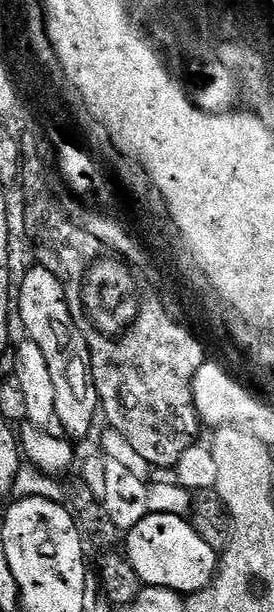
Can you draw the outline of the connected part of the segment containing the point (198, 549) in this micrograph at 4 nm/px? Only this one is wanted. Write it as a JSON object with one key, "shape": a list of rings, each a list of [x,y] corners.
{"shape":[[[149,512],[125,533],[123,551],[140,584],[148,588],[190,595],[211,585],[218,573],[218,550],[201,538],[188,518],[177,515]]]}

